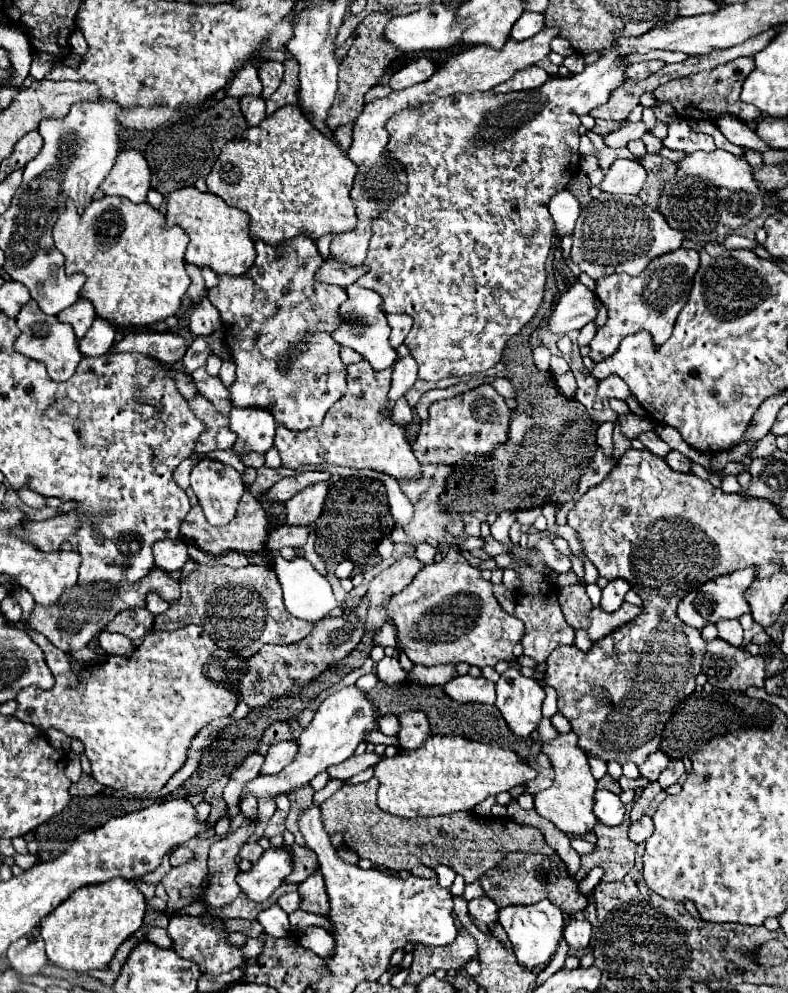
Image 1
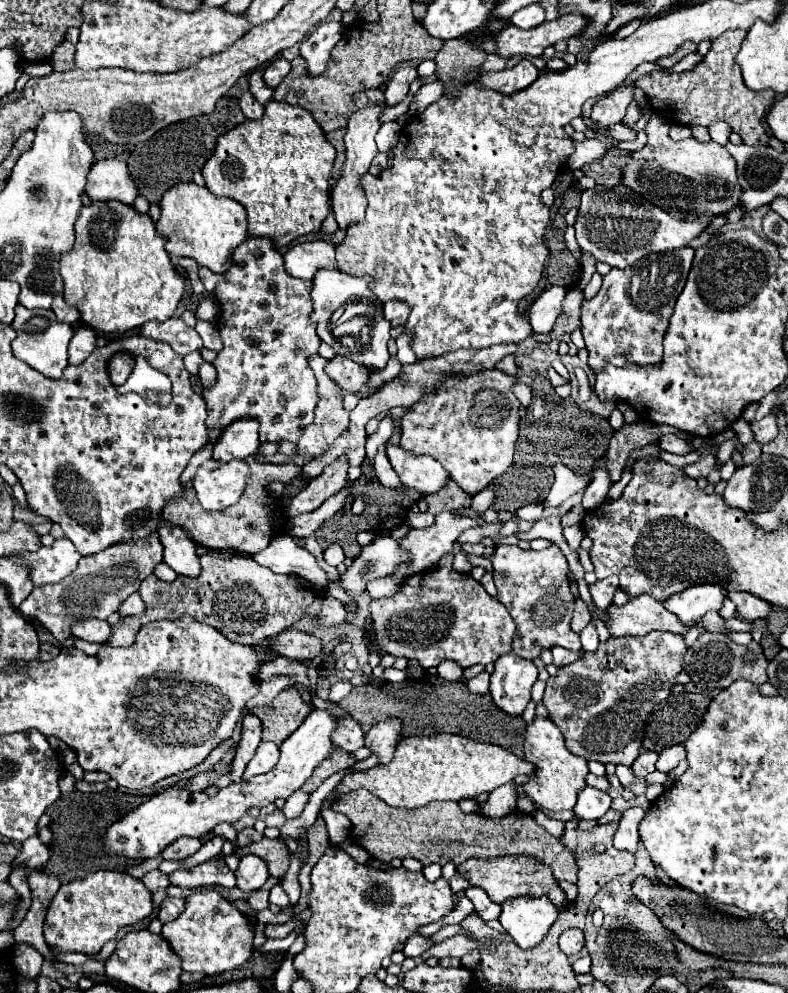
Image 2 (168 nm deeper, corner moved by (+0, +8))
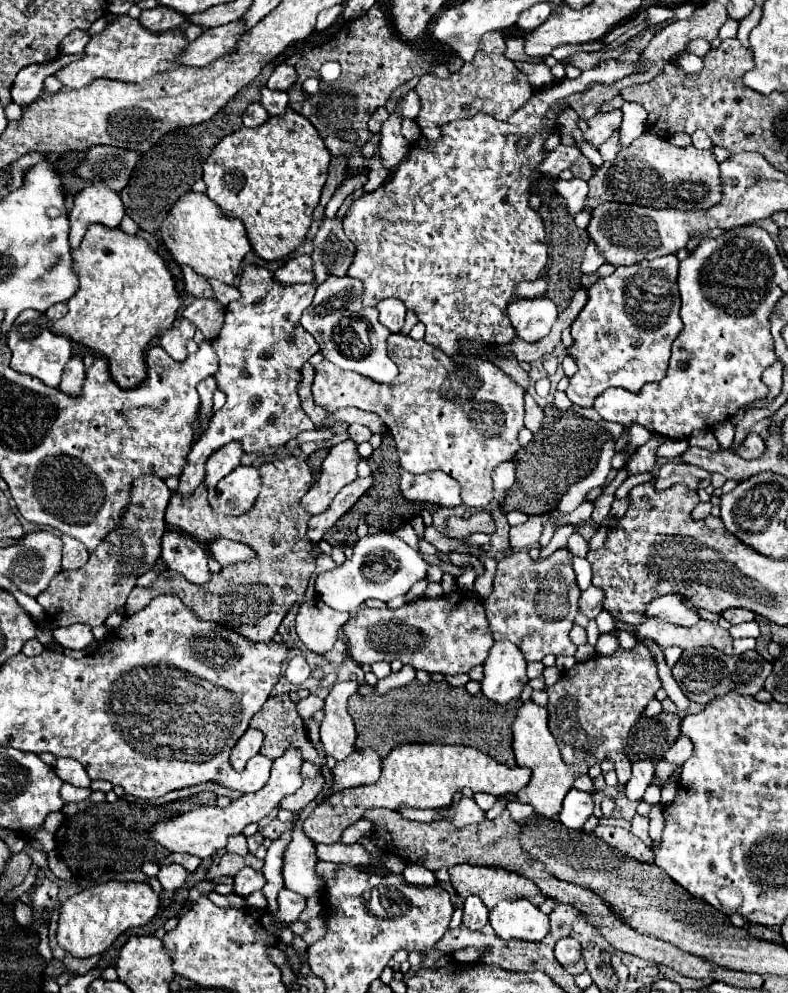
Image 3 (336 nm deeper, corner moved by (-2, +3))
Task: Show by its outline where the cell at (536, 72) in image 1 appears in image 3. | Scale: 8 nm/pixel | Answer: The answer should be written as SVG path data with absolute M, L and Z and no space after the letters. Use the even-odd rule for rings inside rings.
M491 31L483 35L479 51L471 63L465 63L457 73L451 73L447 79L433 75L423 75L415 87L415 93L421 99L421 111L415 117L417 125L425 139L437 141L441 137L441 127L455 119L469 119L479 111L495 117L509 119L519 107L523 107L533 95L527 77L515 67L511 59L505 57L505 37L501 31Z

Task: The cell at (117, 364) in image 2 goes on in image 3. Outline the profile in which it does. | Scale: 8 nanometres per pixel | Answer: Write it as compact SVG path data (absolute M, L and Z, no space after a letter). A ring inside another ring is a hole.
M91 225L79 249L71 251L79 289L67 301L67 315L53 323L53 333L69 337L107 357L111 377L131 389L145 379L145 351L161 331L171 329L181 299L163 259L137 235Z

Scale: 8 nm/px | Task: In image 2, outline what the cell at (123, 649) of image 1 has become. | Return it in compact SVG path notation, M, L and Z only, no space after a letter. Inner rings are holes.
M89 618L83 622L77 622L71 626L73 636L79 636L81 640L87 642L97 642L97 644L107 644L109 642L109 632L111 626L107 620L99 620L99 618Z

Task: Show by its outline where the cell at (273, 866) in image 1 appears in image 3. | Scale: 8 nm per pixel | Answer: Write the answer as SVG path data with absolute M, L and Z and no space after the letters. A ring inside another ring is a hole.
M249 867L241 869L241 871L235 875L235 883L233 883L235 895L239 895L239 897L249 897L253 891L263 889L263 885L265 885L263 873L253 871L253 869L249 869Z

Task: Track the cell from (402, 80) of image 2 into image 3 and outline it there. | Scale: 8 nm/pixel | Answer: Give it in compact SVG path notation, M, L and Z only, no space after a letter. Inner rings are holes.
M393 113L381 127L381 145L379 155L383 161L383 167L387 171L395 171L395 167L407 157L409 143L401 135L401 117Z

